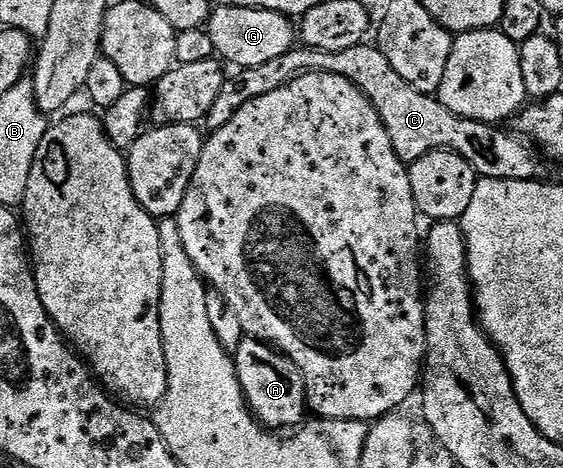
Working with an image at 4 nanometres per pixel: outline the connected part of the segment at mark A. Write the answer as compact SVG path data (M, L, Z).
M245 337L239 348L233 352L235 372L243 390L243 397L251 414L268 429L291 427L295 429L304 422L303 411L308 410L307 381L301 369L283 352L275 350L260 339Z

